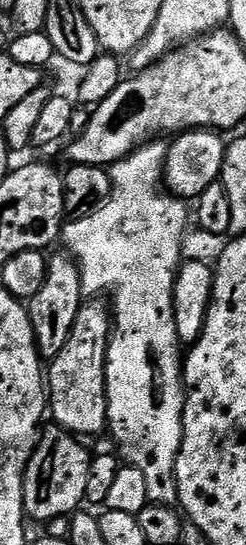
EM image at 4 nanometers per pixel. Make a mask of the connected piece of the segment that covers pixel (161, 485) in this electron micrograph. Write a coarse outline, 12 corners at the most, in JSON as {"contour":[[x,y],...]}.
{"contour":[[168,145],[111,166],[69,220],[80,288],[110,297],[108,424],[172,505],[184,441],[174,283],[190,209]]}

